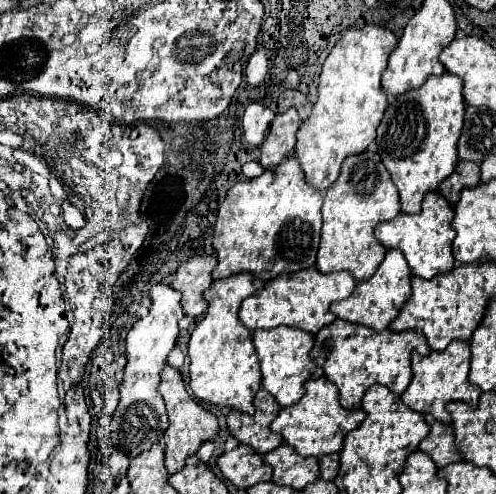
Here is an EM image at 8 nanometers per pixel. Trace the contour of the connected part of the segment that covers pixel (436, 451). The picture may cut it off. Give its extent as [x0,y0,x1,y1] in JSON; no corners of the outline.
[420,416,462,468]

